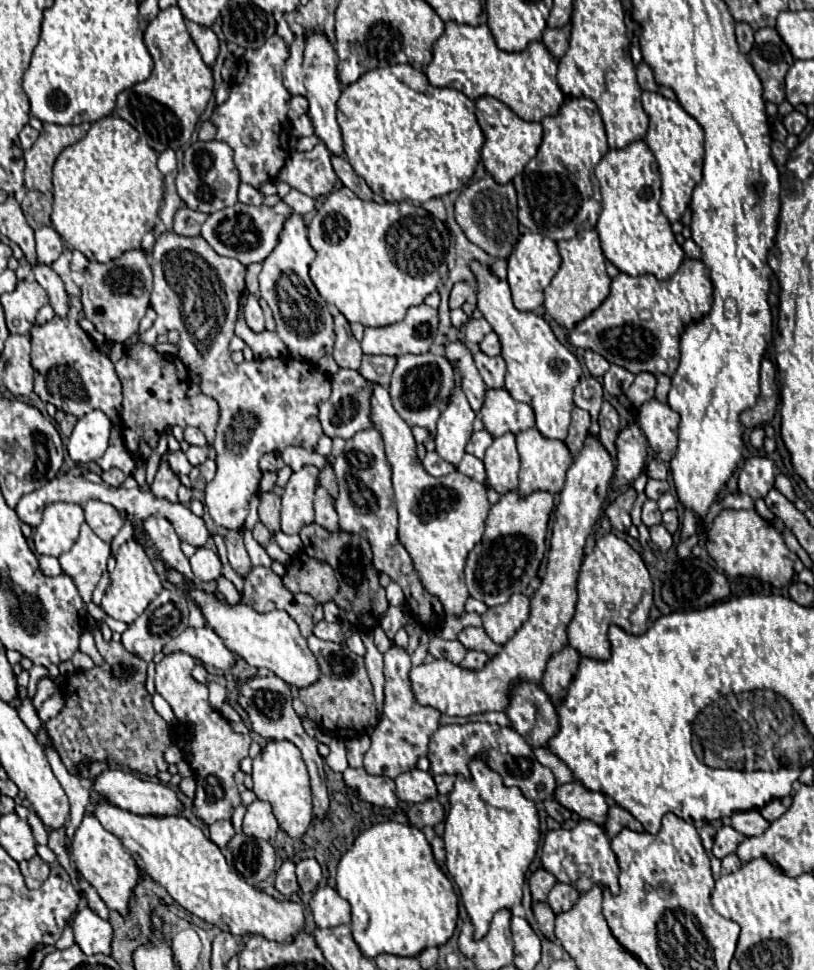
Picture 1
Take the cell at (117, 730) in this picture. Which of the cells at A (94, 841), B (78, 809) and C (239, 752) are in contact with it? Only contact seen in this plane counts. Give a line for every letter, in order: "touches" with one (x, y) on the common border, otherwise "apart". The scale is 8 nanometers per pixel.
A: apart
B: touches (62, 762)
C: touches (173, 734)

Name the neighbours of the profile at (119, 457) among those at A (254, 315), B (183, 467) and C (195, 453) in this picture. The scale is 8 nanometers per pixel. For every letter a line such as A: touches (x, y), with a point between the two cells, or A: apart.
A: apart
B: apart
C: apart

